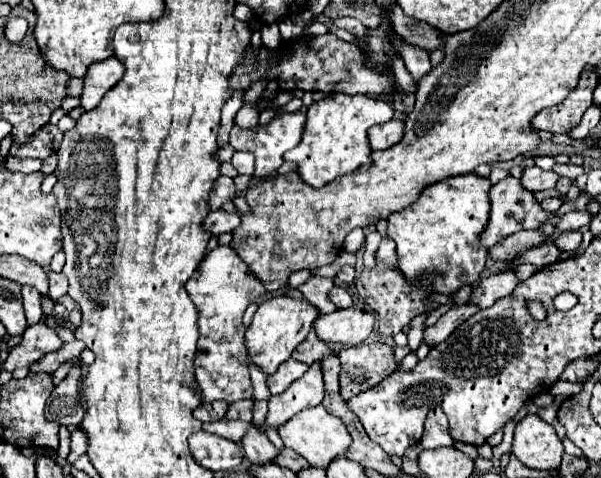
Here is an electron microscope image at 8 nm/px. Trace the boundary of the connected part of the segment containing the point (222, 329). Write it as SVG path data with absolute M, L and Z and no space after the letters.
M219 245L205 255L195 275L187 281L185 289L199 313L199 341L193 359L197 395L203 401L225 403L251 399L253 387L247 369L247 349L243 343L245 327L241 319L247 305L265 293L263 285L249 275L247 265L239 259L239 255L235 255L229 245Z

